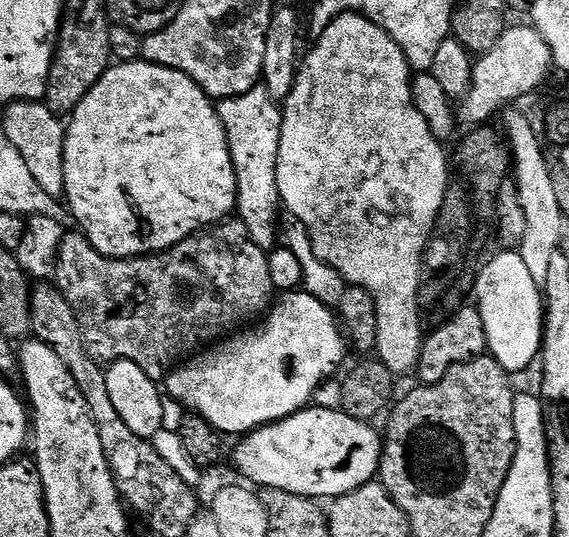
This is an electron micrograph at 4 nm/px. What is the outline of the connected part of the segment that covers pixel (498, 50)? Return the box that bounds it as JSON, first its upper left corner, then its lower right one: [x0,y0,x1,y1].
[456,26,553,129]

